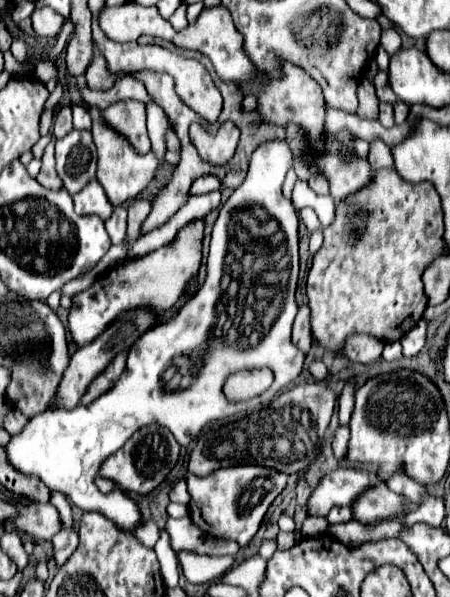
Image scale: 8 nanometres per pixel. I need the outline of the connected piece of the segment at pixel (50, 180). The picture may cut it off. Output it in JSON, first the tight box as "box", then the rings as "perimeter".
{"box":[37,137,63,189],"perimeter":[[[55,137],[51,139],[51,143],[47,145],[47,149],[45,149],[45,153],[43,153],[43,159],[41,159],[41,161],[43,161],[43,167],[41,167],[39,175],[37,175],[37,181],[39,181],[43,187],[47,187],[47,189],[61,189],[63,183],[61,183],[61,179],[57,177],[57,171],[55,171],[53,147],[55,147]]]}

